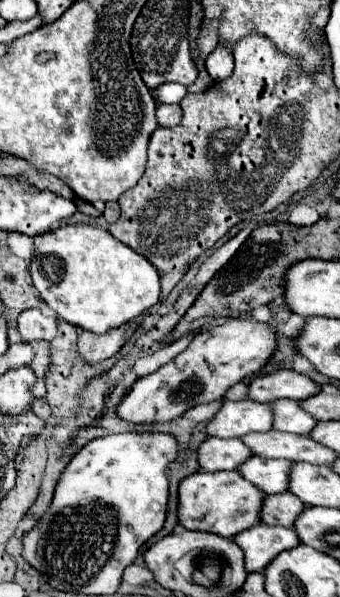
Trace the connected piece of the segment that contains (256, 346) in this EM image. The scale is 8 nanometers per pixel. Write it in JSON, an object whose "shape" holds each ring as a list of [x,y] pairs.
{"shape":[[[229,317],[223,323],[197,333],[189,343],[189,347],[183,353],[179,353],[173,361],[169,361],[155,373],[137,379],[131,391],[125,395],[125,399],[117,405],[117,415],[121,415],[125,421],[131,421],[131,423],[149,423],[149,421],[153,423],[153,421],[177,419],[187,409],[197,407],[201,403],[209,403],[213,399],[221,399],[225,397],[229,387],[257,375],[267,365],[267,361],[273,357],[275,351],[277,351],[277,335],[269,323],[259,323],[253,317],[245,317],[245,319]]]}

